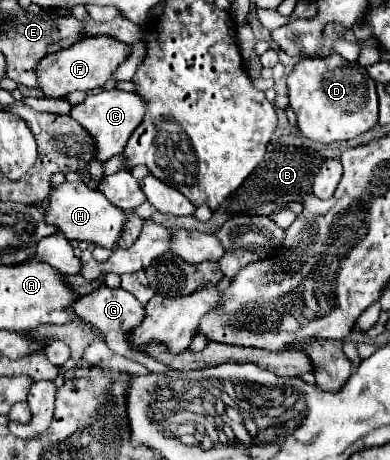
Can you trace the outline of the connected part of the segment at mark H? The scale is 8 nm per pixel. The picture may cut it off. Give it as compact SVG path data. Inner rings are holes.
M63 182L59 186L53 186L49 192L49 206L39 208L45 212L45 220L59 228L67 240L85 240L103 248L113 248L125 220L125 212L121 208L113 206L101 192L89 190L81 182Z

